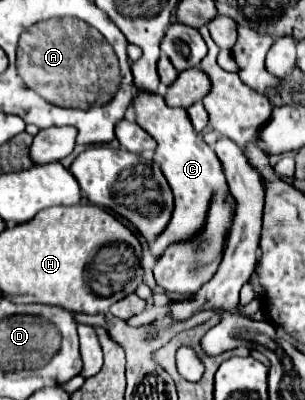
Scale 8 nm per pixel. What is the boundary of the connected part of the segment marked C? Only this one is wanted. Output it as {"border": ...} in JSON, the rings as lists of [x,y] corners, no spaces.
{"border":[[[135,91],[133,107],[135,107],[137,125],[141,125],[157,141],[157,151],[153,161],[161,167],[175,197],[175,209],[169,225],[151,243],[151,251],[157,257],[161,257],[167,245],[175,241],[187,241],[191,235],[201,231],[201,225],[205,223],[205,209],[209,205],[209,197],[213,197],[217,189],[225,189],[227,183],[225,183],[221,161],[215,157],[215,151],[195,133],[187,109],[167,107],[163,95],[149,93],[149,91]]]}

